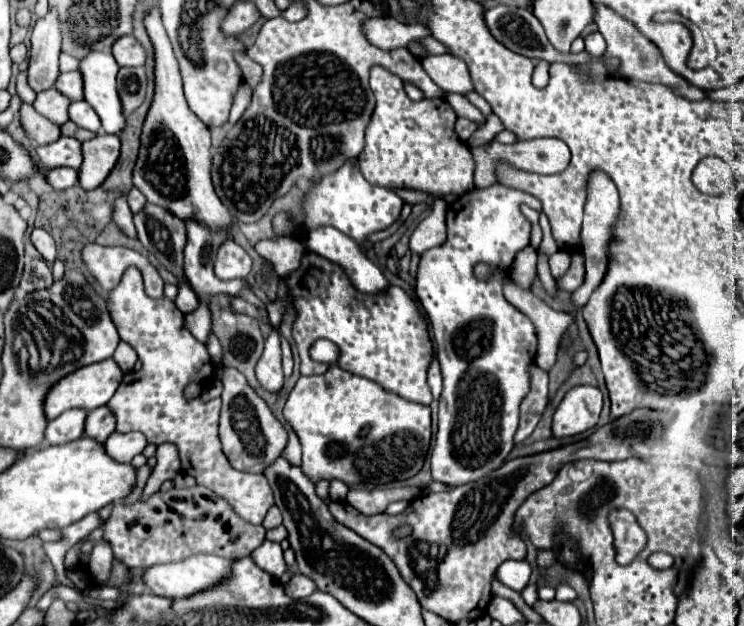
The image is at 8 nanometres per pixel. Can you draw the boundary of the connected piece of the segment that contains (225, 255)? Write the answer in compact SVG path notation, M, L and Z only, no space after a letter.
M230 240L230 244L222 244L222 248L218 250L218 260L214 264L214 272L220 280L246 280L250 270L252 258L246 254L244 248L240 248L234 240Z

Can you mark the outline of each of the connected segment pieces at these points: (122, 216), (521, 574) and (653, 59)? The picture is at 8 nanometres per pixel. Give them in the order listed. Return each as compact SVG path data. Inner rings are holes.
M126 196L118 198L116 200L116 208L114 208L114 222L128 234L128 236L136 236L136 228L134 228L134 222L132 222L132 212L130 212L130 206L126 202Z
M508 560L496 570L496 576L506 586L510 586L512 590L518 590L518 592L528 584L530 574L532 574L532 566L528 560Z
M592 4L592 14L594 14L594 22L596 22L600 34L604 36L604 40L608 44L604 58L618 58L620 60L618 76L636 78L642 82L660 82L660 84L670 86L670 68L666 66L666 62L654 42L650 42L630 20L626 20L624 16L616 14L614 10L610 10L602 4Z

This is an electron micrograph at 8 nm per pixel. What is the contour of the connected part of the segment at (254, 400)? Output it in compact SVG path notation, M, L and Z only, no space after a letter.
M226 368L222 384L224 392L222 392L222 412L220 412L220 440L224 454L234 468L262 474L262 468L266 468L266 464L272 464L284 452L288 442L286 428L274 418L266 402L254 392L254 388L240 372Z

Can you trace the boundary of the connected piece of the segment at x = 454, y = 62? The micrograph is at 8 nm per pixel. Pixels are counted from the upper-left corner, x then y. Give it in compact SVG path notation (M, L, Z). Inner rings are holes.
M428 56L422 60L426 74L444 90L465 95L474 91L474 86L464 60L446 56Z

